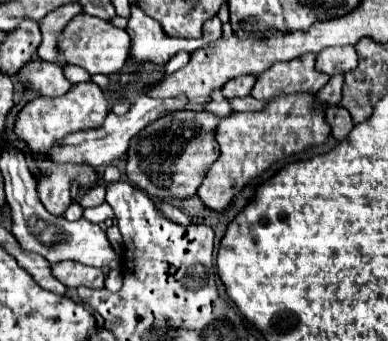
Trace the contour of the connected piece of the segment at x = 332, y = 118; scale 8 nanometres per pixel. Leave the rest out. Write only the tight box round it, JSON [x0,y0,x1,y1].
[326,105,352,143]

